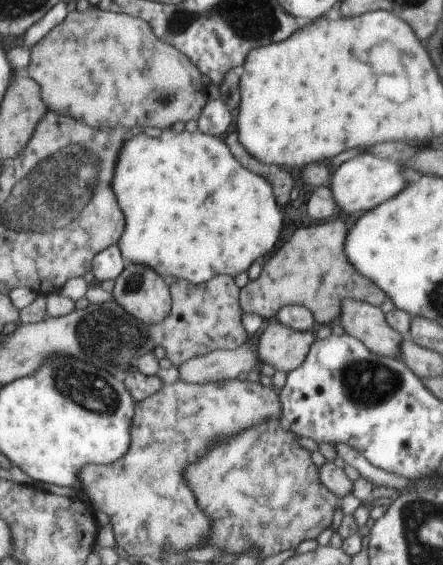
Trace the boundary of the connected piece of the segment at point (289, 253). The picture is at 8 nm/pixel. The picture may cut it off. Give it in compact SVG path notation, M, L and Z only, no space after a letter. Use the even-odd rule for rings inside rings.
M340 217L328 221L315 222L308 228L299 228L289 242L275 252L267 264L263 266L259 279L250 282L241 288L240 306L245 313L256 313L261 319L276 319L276 312L286 305L302 305L306 307L315 319L317 326L333 325L342 315L342 301L354 299L381 307L386 301L387 294L373 283L369 278L362 276L346 258L344 246L350 232L345 222Z

